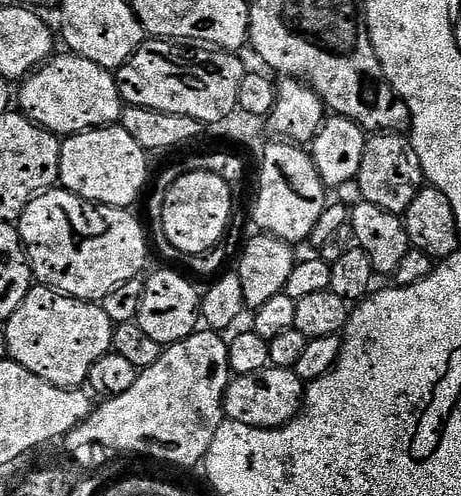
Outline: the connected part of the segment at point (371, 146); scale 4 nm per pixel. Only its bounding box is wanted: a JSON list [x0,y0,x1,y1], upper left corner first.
[355,133,425,215]

